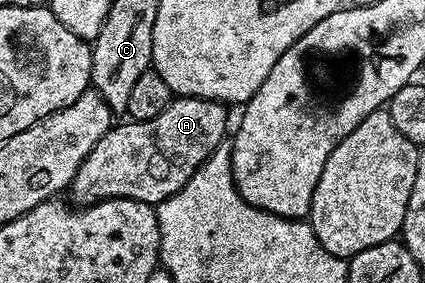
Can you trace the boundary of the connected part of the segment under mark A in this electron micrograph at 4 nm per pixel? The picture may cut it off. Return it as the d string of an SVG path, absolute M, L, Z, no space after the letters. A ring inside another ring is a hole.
M179 96L173 98L172 103L150 121L127 120L122 124L115 124L90 151L79 166L78 173L72 178L68 188L68 194L73 199L71 202L81 207L92 206L103 200L130 199L159 206L160 202L184 188L210 153L225 142L224 135L228 127L226 111L227 106L215 99Z

